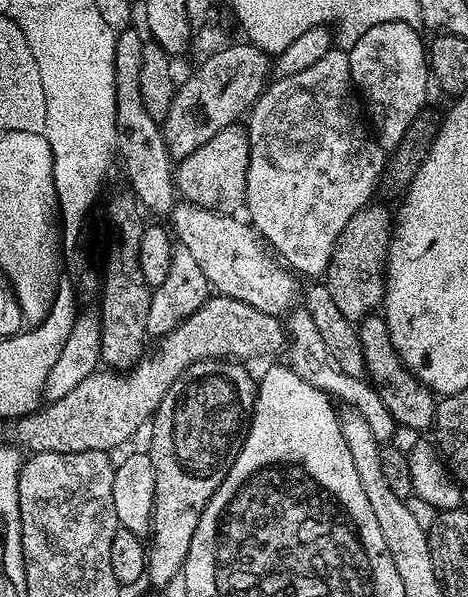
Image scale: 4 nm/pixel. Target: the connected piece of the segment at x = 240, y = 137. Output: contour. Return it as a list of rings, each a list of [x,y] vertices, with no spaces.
[[[242,125],[226,126],[213,140],[205,140],[201,148],[178,159],[173,170],[175,189],[186,201],[219,214],[234,215],[244,209],[247,193],[247,165],[249,164],[249,140]]]

